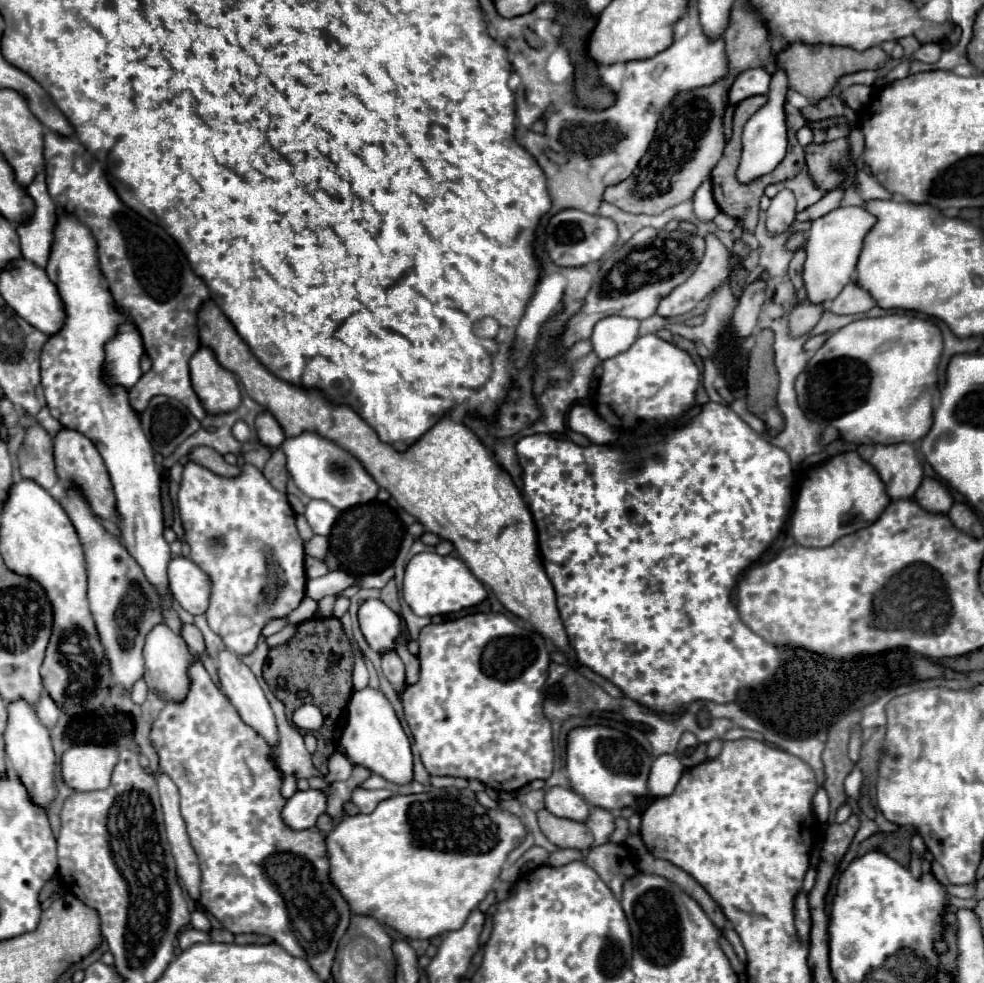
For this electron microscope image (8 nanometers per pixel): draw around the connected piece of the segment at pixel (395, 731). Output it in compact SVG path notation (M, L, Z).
M373 688L355 690L347 706L347 726L339 740L339 750L357 766L383 776L387 782L405 786L413 782L413 754L407 734L395 716L393 706L383 696L383 692Z

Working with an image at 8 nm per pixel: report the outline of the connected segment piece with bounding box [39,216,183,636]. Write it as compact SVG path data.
M59 216L51 258L45 270L49 280L57 286L65 308L61 330L49 336L39 358L47 408L65 428L85 434L97 446L115 492L115 524L121 530L119 542L123 542L123 548L135 558L135 562L139 562L147 582L151 582L159 594L163 622L181 636L183 624L173 608L167 582L171 552L163 538L161 470L155 466L151 444L141 430L137 414L129 406L127 392L123 388L109 388L101 380L101 364L105 358L103 344L115 336L115 328L123 322L123 316L115 310L111 292L101 284L93 234L75 216Z

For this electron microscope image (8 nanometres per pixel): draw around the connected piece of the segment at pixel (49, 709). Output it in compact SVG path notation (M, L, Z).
M45 690L41 692L39 702L35 704L35 710L37 710L41 722L43 722L47 728L51 728L51 726L57 722L59 714L61 714L61 706L59 706L59 704L57 704Z

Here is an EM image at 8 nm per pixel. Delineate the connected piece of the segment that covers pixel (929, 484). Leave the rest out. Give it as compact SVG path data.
M931 478L923 480L923 484L915 492L915 502L923 506L923 510L927 510L929 514L947 514L953 506L949 490L939 480Z

